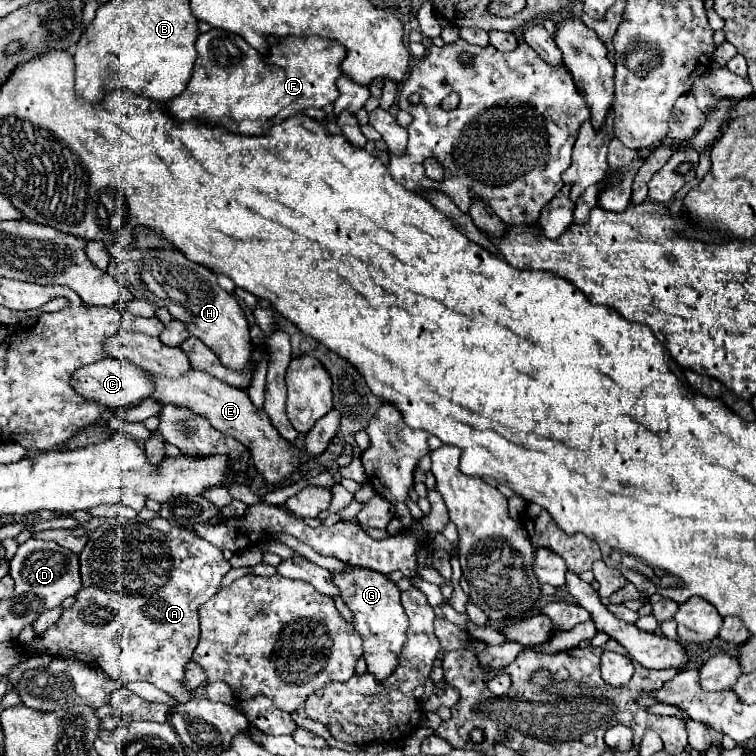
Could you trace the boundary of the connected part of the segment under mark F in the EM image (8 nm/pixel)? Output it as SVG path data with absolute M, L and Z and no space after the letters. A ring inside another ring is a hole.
M211 28L209 32L199 34L195 44L199 56L195 62L193 76L185 92L167 102L167 110L179 120L203 120L209 124L223 126L237 134L261 136L267 134L271 126L281 124L283 120L295 116L301 110L323 108L325 104L337 100L339 90L335 82L341 76L341 62L347 56L343 44L319 36L285 36L285 38L271 36L271 40L267 42L269 42L269 54L263 56L233 32Z

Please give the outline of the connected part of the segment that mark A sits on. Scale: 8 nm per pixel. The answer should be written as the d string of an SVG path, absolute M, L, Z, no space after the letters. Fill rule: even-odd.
M107 518L105 524L101 524L89 538L87 546L83 548L83 552L79 554L79 560L81 560L81 578L83 578L83 588L81 592L77 592L75 596L75 604L67 610L63 610L61 618L49 626L45 632L37 634L29 644L21 644L21 650L27 652L27 646L33 654L49 654L49 656L63 656L63 658L77 658L77 660L83 660L87 664L93 664L93 666L99 666L109 678L113 680L119 680L119 682L133 682L133 680L147 680L151 684L155 684L157 688L161 688L163 692L171 694L177 702L183 702L183 700L189 700L189 692L185 688L179 686L179 680L183 678L183 670L185 670L185 664L191 660L193 656L193 650L197 648L197 642L199 642L199 616L197 616L197 608L207 602L213 594L219 592L221 588L221 580L223 576L231 570L231 564L223 558L221 550L215 548L213 544L209 544L207 540L203 540L201 536L197 536L193 530L187 530L187 528L179 528L179 526L171 526L167 520L163 518L153 518L153 520L141 520L141 518Z

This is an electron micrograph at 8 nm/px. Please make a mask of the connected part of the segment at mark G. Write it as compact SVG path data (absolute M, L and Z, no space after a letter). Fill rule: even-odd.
M353 568L345 572L333 572L335 586L347 608L353 614L353 628L363 638L363 656L367 662L367 670L377 678L385 680L397 668L397 652L407 642L407 614L401 606L401 590L389 576L369 570L369 568Z

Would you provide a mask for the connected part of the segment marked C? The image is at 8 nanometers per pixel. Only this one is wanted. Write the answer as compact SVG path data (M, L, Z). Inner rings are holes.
M103 358L95 364L81 366L77 372L71 374L71 386L85 400L111 410L139 404L147 398L147 392L151 392L151 380L147 380L147 374L141 368L135 368L135 364L127 364L123 360L111 360L111 358Z

